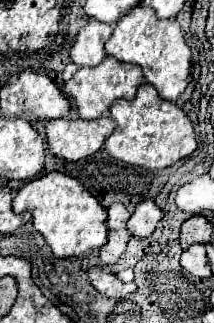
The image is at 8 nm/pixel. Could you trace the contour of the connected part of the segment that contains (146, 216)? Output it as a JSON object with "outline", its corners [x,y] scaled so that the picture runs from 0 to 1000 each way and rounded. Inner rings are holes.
{"outline":[[[673,619],[626,644],[598,681],[598,712],[636,737],[692,737],[729,712],[748,675],[757,675],[757,650],[710,619]]]}

